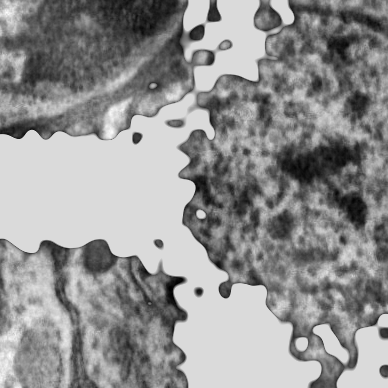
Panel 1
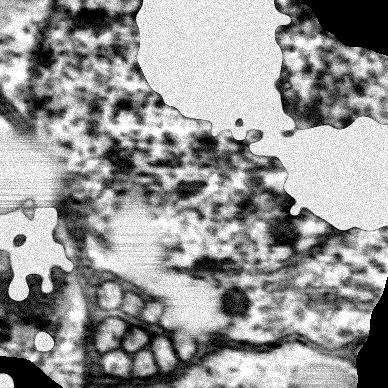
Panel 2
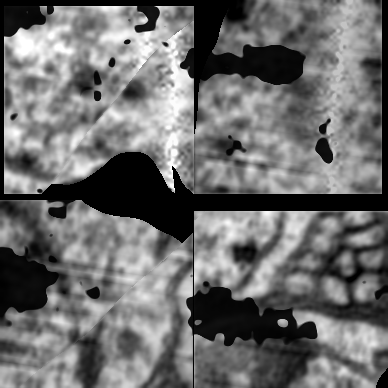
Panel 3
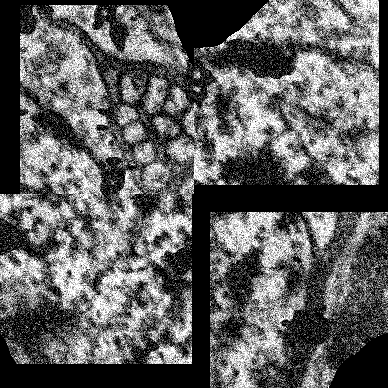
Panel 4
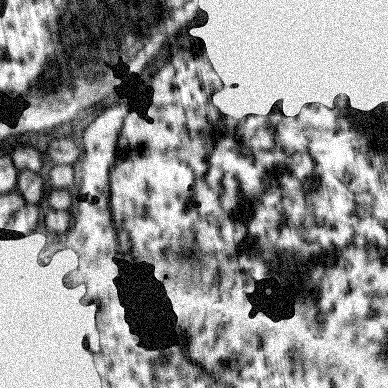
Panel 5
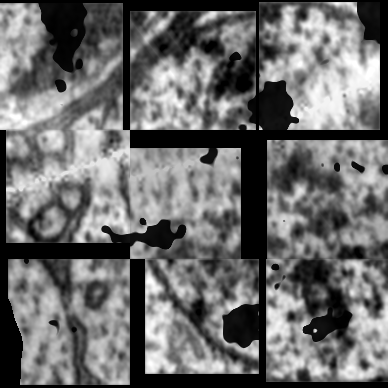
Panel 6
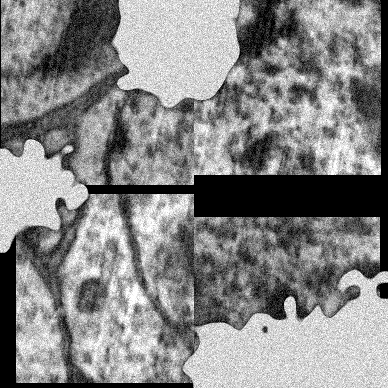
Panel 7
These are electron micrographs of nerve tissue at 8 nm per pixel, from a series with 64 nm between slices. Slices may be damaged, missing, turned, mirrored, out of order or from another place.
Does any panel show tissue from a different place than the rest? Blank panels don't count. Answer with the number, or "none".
none

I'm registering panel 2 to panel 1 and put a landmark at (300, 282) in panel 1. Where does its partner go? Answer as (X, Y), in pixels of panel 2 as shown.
(305, 113)

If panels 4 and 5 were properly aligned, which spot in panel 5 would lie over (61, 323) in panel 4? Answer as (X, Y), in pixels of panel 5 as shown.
(368, 118)

